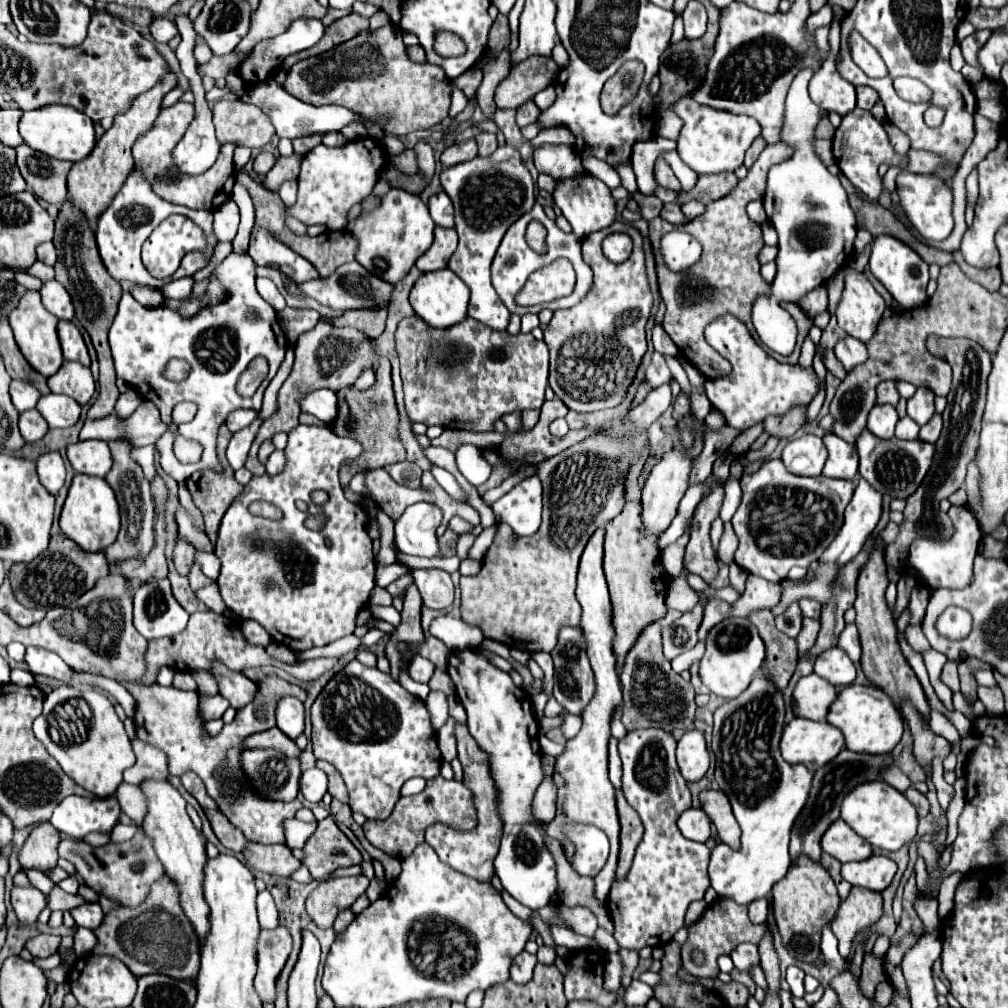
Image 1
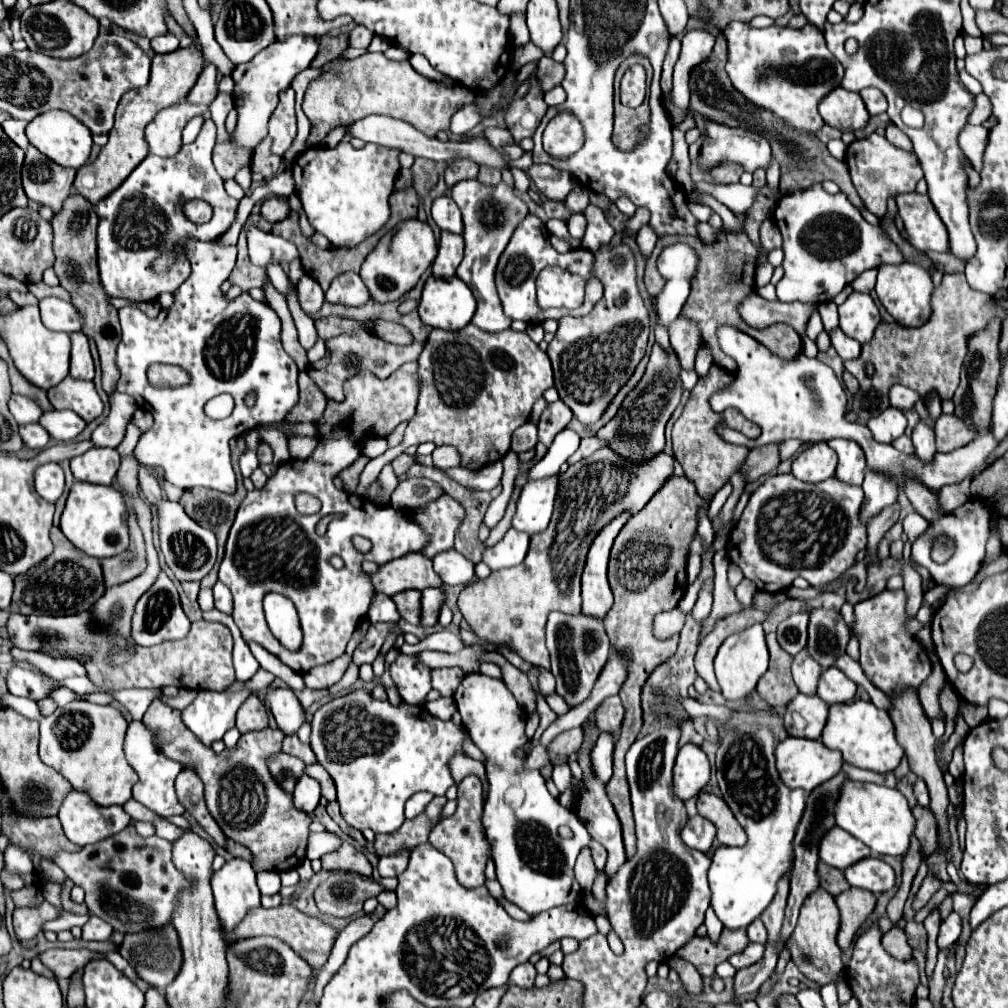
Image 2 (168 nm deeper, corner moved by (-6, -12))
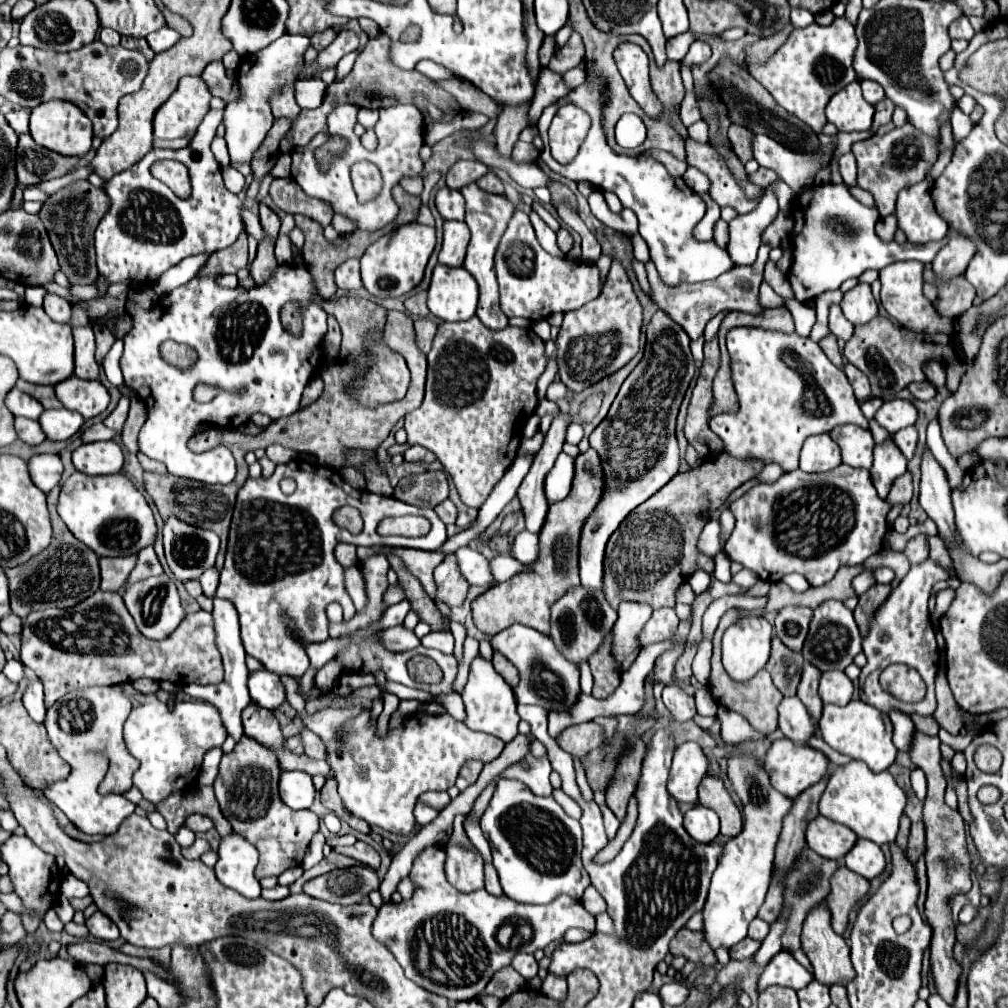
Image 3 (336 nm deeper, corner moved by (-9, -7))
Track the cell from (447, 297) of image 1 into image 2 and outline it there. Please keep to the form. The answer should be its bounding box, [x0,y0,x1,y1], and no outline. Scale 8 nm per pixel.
[419,276,475,332]

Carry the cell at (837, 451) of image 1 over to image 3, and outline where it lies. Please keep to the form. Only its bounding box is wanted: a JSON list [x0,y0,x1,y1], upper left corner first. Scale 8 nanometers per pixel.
[830,425,874,469]

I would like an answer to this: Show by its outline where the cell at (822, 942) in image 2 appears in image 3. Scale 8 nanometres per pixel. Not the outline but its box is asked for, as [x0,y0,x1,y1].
[802,901,854,985]

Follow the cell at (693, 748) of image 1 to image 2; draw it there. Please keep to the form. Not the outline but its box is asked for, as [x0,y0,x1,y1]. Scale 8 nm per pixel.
[673,744,711,802]

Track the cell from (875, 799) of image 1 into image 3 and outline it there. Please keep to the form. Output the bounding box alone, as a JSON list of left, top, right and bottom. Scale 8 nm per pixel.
[820,761,906,845]

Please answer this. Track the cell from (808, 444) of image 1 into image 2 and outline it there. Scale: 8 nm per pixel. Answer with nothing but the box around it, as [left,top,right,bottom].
[793,442,837,482]

